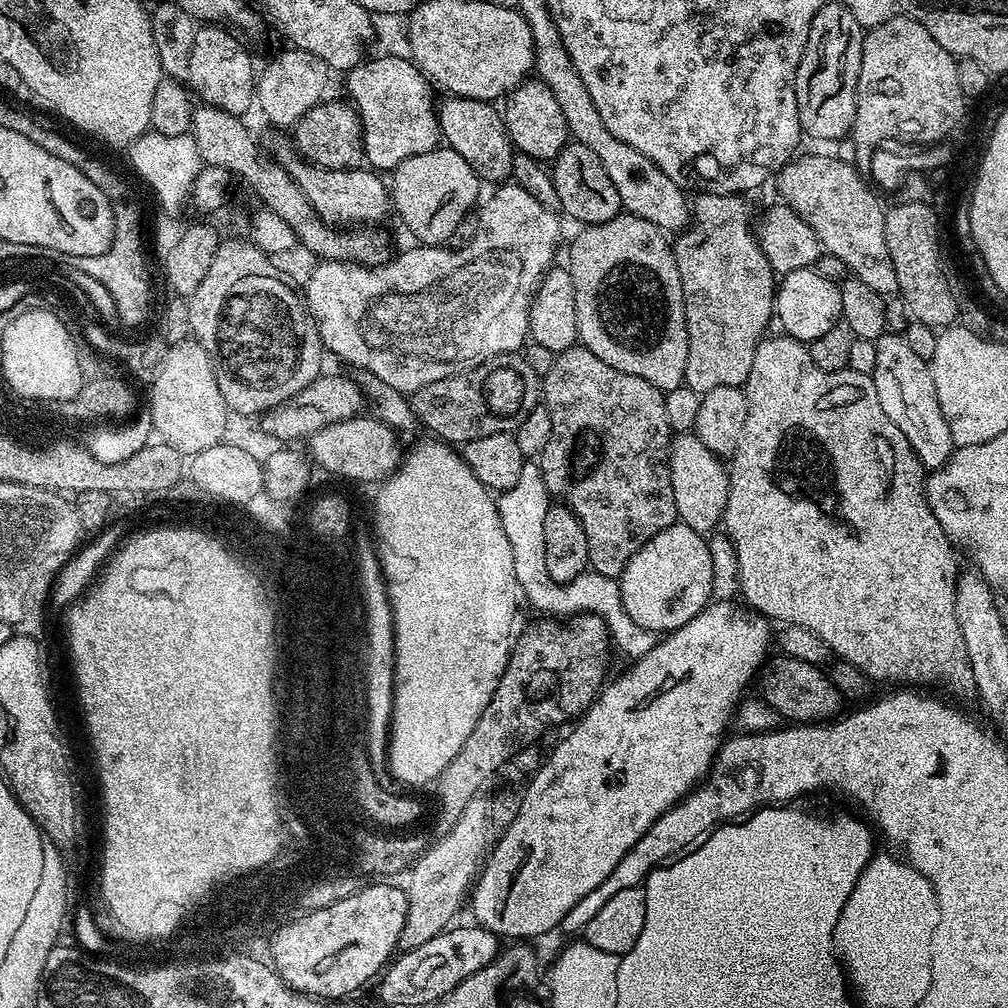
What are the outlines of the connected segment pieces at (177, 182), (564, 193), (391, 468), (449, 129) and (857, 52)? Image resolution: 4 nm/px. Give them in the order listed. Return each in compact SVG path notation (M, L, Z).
M154 131L143 132L127 149L132 159L132 168L152 187L154 195L168 212L180 212L184 203L189 203L193 195L196 179L200 174L202 161L196 139L192 135L167 136Z
M575 142L565 144L563 150L556 155L556 159L551 161L550 188L556 191L556 200L564 207L565 214L570 219L577 220L577 225L587 226L610 222L614 217L621 215L618 190L614 190L614 182L610 182L610 174L606 174L606 166L602 166L598 154L594 154L594 150L590 150L590 146L582 146Z
M357 414L352 419L336 421L316 432L315 452L319 460L341 480L383 481L397 471L402 451L396 445L397 433L381 420L368 414Z
M452 96L438 108L440 130L447 147L452 148L476 171L481 181L504 182L513 175L514 145L504 128L504 117L497 105L487 100L471 100L465 96Z
M825 2L814 14L808 41L796 71L796 101L800 131L816 140L840 140L852 131L856 87L862 66L865 29L839 2Z

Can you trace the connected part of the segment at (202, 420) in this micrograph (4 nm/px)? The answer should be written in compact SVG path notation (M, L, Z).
M177 344L166 366L151 384L152 424L163 443L179 449L182 454L195 454L225 439L230 410L218 390L216 371L208 365L200 348Z

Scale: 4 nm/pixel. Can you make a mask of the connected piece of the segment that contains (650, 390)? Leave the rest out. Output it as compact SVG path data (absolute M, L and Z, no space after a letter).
M573 346L567 348L565 352L559 353L551 370L543 373L542 404L550 414L552 433L550 434L550 442L546 442L544 451L538 457L540 473L546 482L549 493L557 501L569 506L573 514L580 520L581 526L585 528L586 542L589 543L588 563L591 571L603 576L619 578L624 573L626 562L630 562L630 558L642 545L650 542L650 538L654 534L658 534L670 525L677 523L676 501L678 490L672 485L670 470L668 469L670 429L666 422L666 402L664 398L665 393L654 387L650 382L646 382L646 378L638 378L638 374L626 374L622 370L614 370L614 366L606 366L606 362L602 362L602 358L598 358L598 354L594 354L590 349L583 346Z

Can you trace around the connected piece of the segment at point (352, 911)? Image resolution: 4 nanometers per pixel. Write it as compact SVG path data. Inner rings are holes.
M389 882L383 887L371 888L365 896L314 910L277 927L271 933L270 963L294 990L324 1002L343 1001L367 980L375 981L393 959L400 944L399 935L402 934L406 914L406 894L402 891Z

